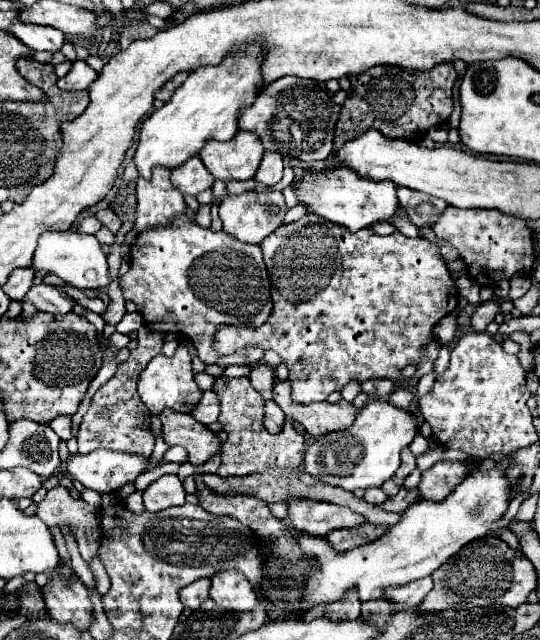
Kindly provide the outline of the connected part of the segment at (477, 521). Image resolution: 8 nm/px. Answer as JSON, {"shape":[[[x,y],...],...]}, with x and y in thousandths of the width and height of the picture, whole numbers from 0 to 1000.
{"shape":[[[872,736],[865,748],[850,755],[820,786],[798,786],[787,780],[765,786],[750,798],[746,811],[728,820],[709,839],[639,864],[620,861],[602,839],[583,839],[546,827],[531,811],[531,830],[543,836],[557,864],[565,867],[561,877],[583,877],[561,895],[561,933],[550,939],[550,945],[569,955],[583,945],[617,942],[635,936],[635,930],[643,930],[650,917],[657,917],[669,942],[687,936],[713,936],[717,917],[754,914],[769,905],[798,898],[857,852],[876,842],[898,839],[906,833],[906,820],[939,798],[943,783],[946,764],[935,752],[935,736]]]}

